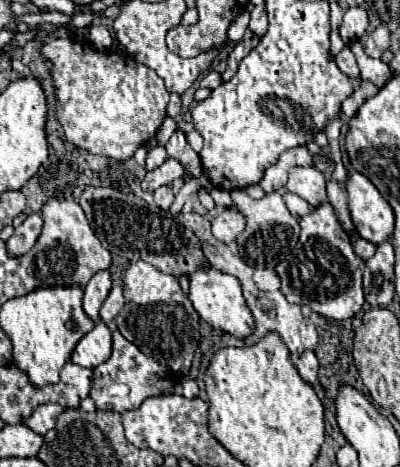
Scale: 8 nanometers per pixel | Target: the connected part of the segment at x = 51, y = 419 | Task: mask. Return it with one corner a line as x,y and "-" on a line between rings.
43,404
43,406
35,408
35,412
29,418
25,418
23,424
29,426
31,430
35,430
37,434
45,436
57,424
57,416
61,412
63,412
63,406
59,406
59,404

